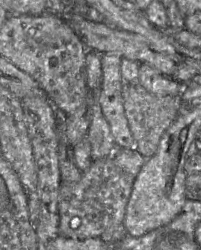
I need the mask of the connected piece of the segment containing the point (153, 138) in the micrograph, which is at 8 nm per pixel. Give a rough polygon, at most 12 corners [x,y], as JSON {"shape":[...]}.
{"shape":[[122,58],[124,109],[135,150],[149,159],[182,112],[179,95],[140,82]]}

